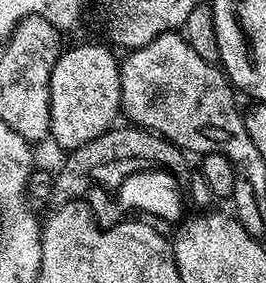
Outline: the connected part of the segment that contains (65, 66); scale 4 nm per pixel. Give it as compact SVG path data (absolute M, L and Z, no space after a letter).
M108 45L105 46L73 46L70 50L68 47L58 58L55 68L51 72L49 132L52 141L55 140L62 146L62 151L68 152L95 140L95 136L105 133L118 121L118 119L116 120L117 114L119 118L121 110L121 68L119 58L112 54L114 51Z

